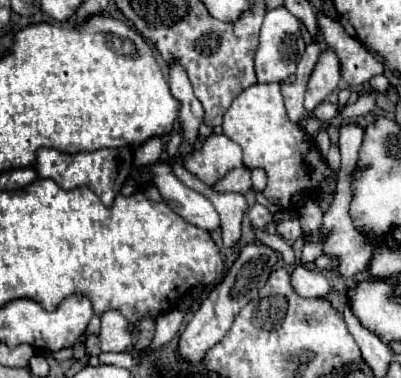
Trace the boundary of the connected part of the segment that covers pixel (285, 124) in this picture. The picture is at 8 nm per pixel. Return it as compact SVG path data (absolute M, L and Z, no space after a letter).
M256 83L242 91L226 111L222 129L226 137L242 147L246 167L266 169L268 185L264 189L264 195L278 201L280 209L290 209L292 197L296 193L314 195L330 175L330 167L320 157L312 139L300 127L290 123L284 109L280 83Z

